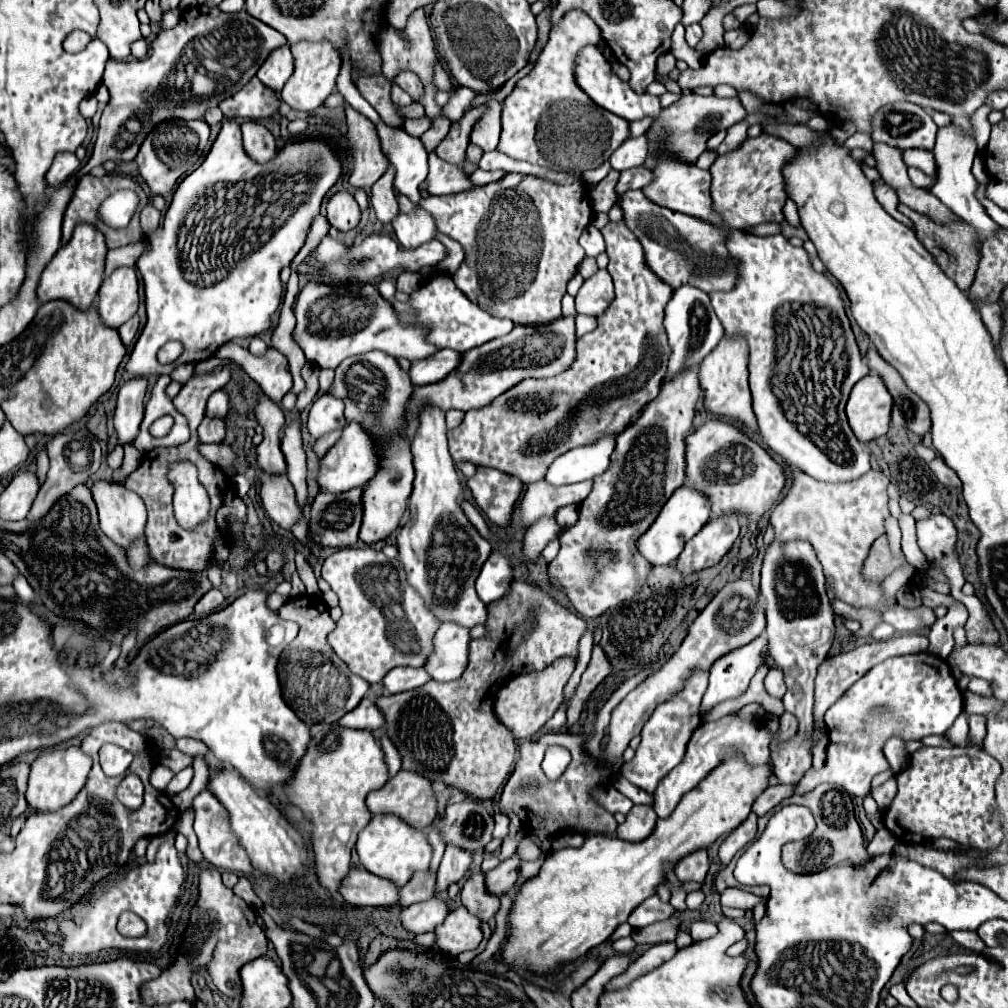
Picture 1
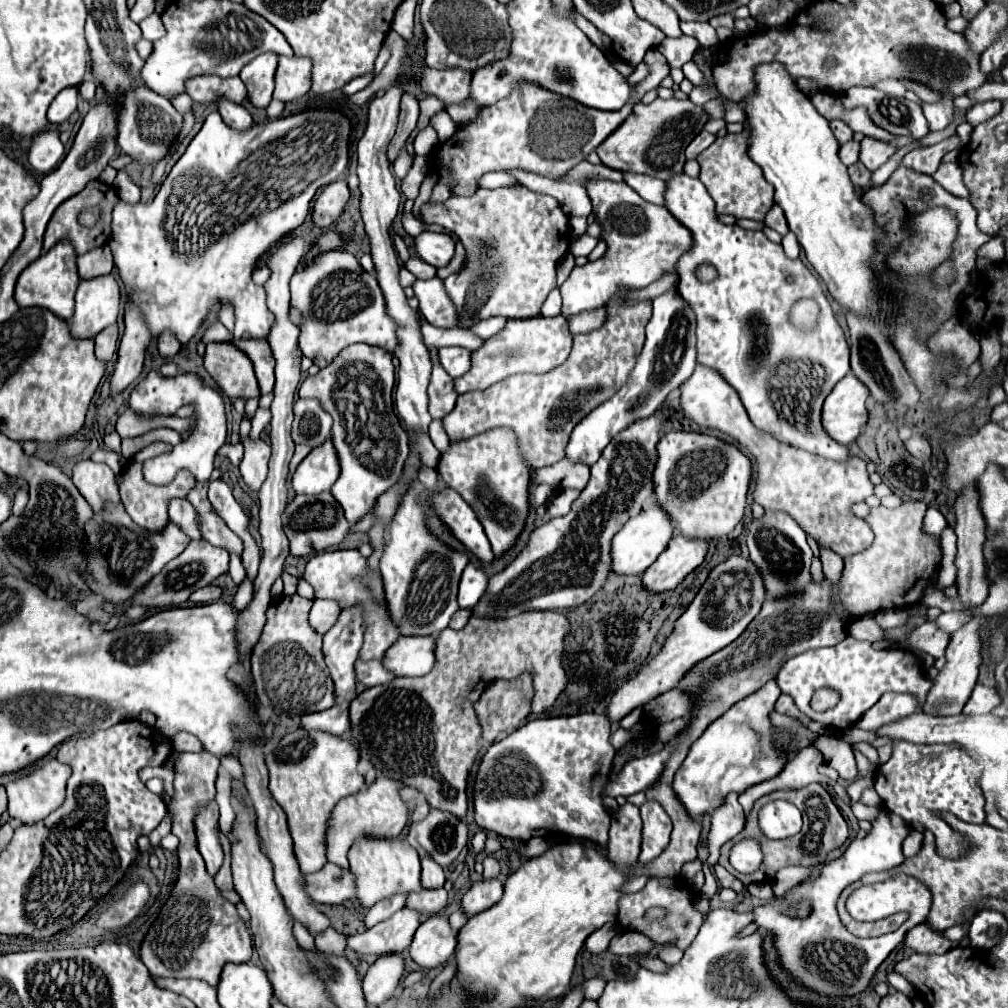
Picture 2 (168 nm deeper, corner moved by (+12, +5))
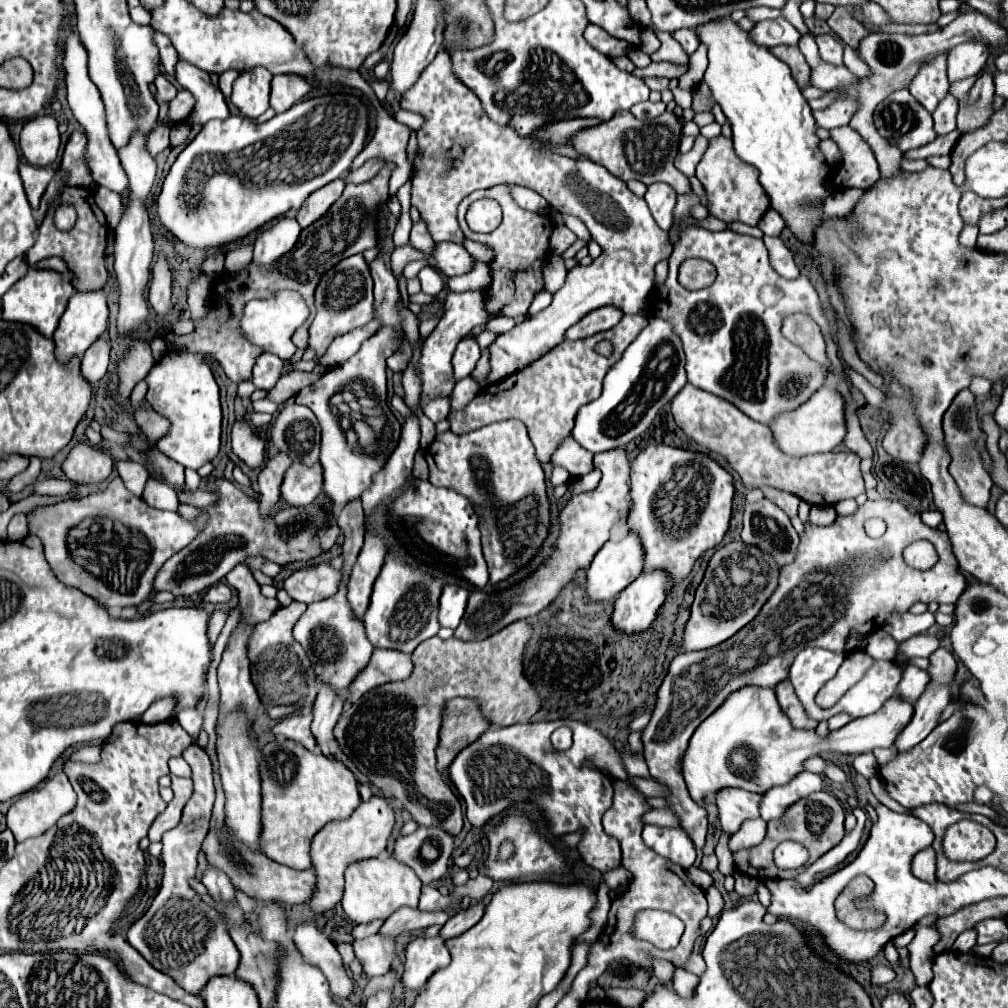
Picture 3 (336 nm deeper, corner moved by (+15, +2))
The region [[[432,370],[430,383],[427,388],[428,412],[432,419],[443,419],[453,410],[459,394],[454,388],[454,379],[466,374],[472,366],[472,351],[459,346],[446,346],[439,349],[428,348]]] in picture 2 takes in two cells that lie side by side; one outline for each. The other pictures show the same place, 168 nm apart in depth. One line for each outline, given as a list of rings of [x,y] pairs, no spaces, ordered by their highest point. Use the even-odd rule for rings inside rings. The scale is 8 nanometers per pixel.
[[[446,346],[438,349],[438,361],[451,378],[466,374],[472,366],[472,351],[459,346]]]
[[[428,348],[432,370],[430,383],[427,388],[428,412],[432,419],[443,419],[453,410],[459,394],[454,388],[454,379],[451,378],[438,361],[438,349]]]

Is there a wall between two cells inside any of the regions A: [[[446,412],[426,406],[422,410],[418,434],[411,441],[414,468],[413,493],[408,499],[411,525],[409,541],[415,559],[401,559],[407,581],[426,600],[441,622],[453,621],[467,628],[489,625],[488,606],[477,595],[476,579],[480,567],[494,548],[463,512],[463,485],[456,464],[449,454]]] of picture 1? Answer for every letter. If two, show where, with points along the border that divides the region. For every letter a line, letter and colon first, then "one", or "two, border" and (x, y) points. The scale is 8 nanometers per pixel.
A: one

